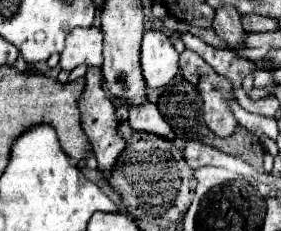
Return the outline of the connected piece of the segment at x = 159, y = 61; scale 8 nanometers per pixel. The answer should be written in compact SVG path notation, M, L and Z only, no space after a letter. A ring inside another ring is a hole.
M148 29L140 47L140 69L148 87L164 87L178 73L178 53L170 37L162 31Z

